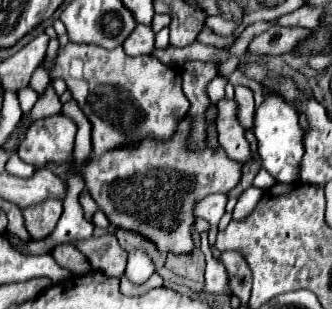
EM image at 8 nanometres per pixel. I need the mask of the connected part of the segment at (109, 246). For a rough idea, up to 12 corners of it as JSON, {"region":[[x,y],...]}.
{"region":[[112,232],[72,242],[98,270],[120,276],[126,252]]}

